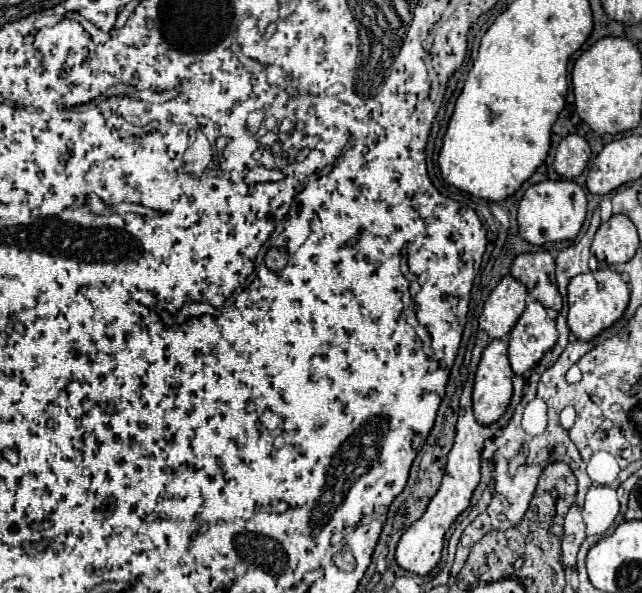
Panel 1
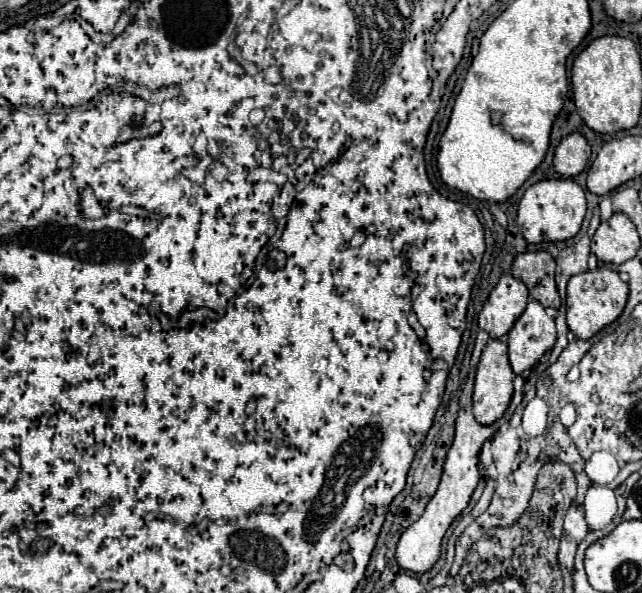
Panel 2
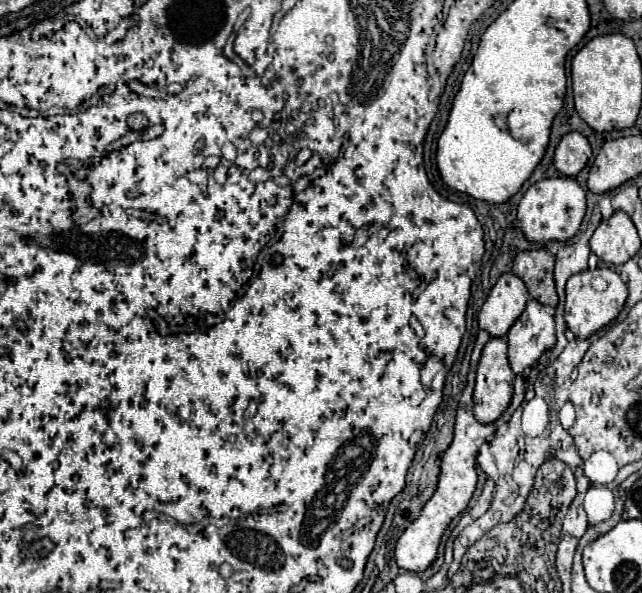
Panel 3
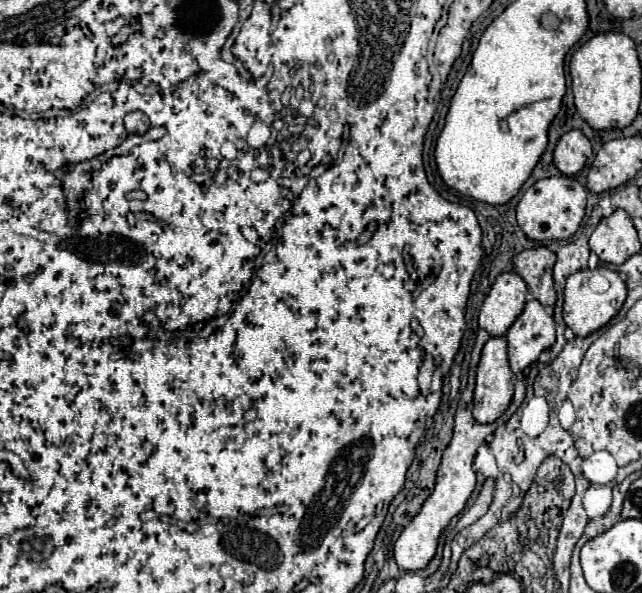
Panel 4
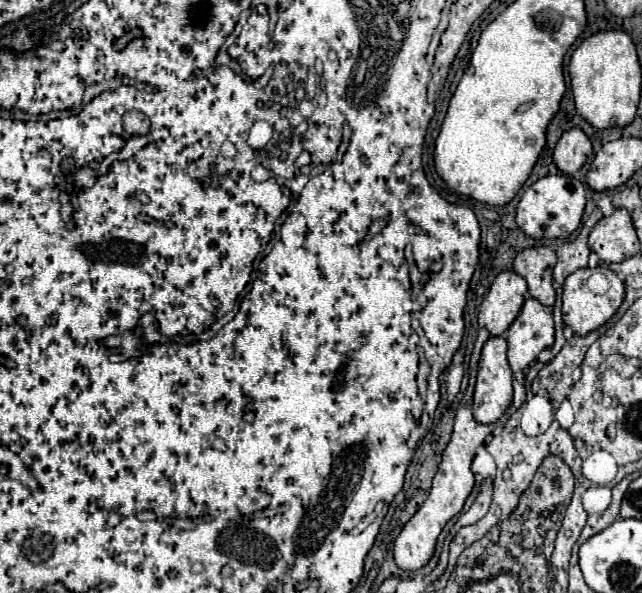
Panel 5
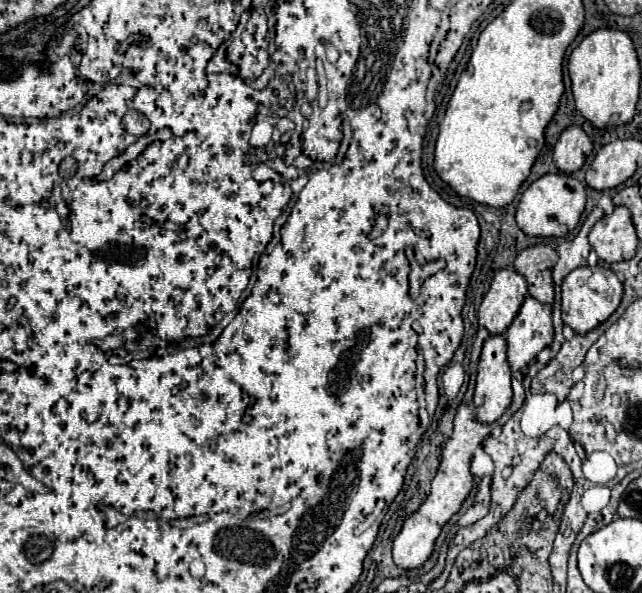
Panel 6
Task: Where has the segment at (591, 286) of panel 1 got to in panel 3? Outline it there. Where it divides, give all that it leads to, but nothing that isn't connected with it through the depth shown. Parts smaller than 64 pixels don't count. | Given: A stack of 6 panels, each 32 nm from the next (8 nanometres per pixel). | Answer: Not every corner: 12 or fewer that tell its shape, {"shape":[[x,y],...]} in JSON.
{"shape":[[608,267],[568,278],[564,320],[578,338],[612,322],[626,284]]}

